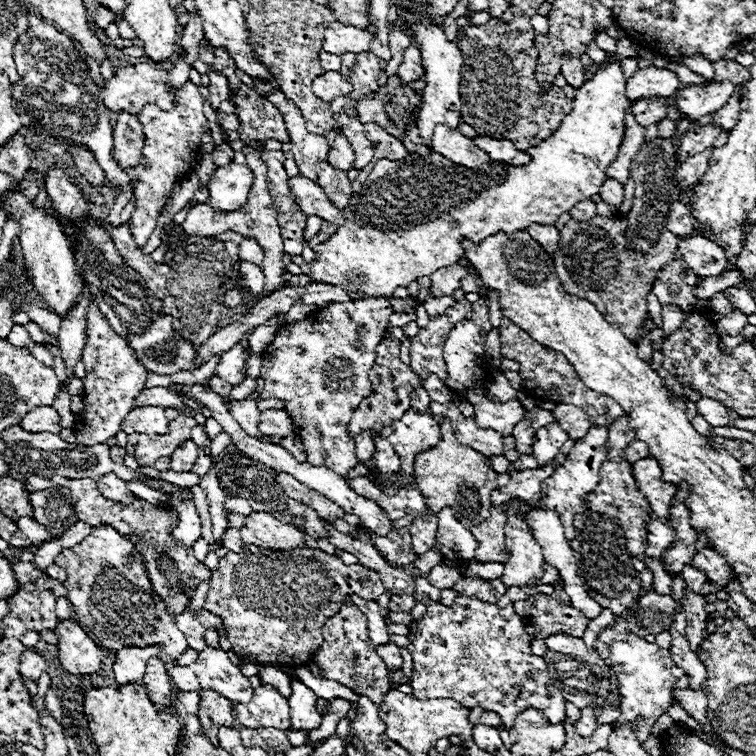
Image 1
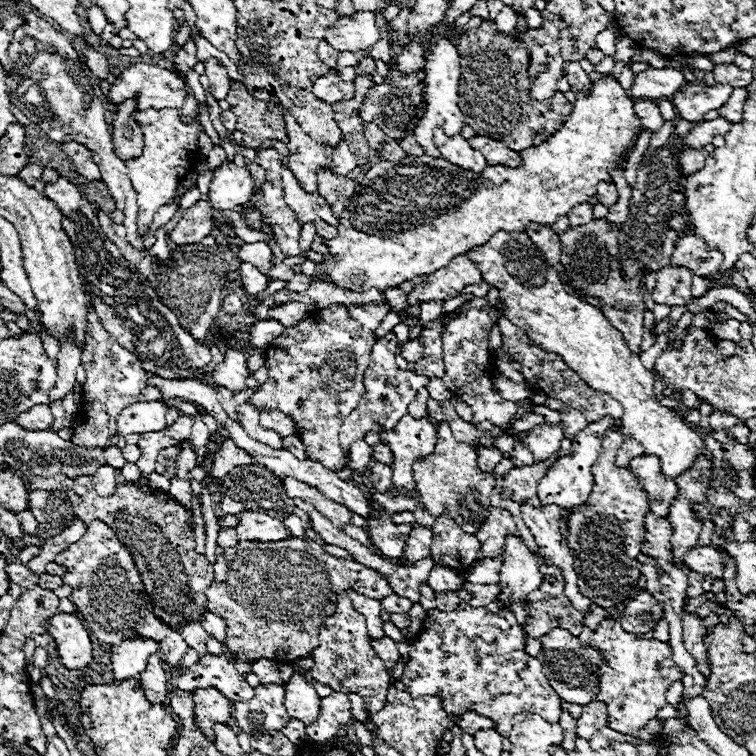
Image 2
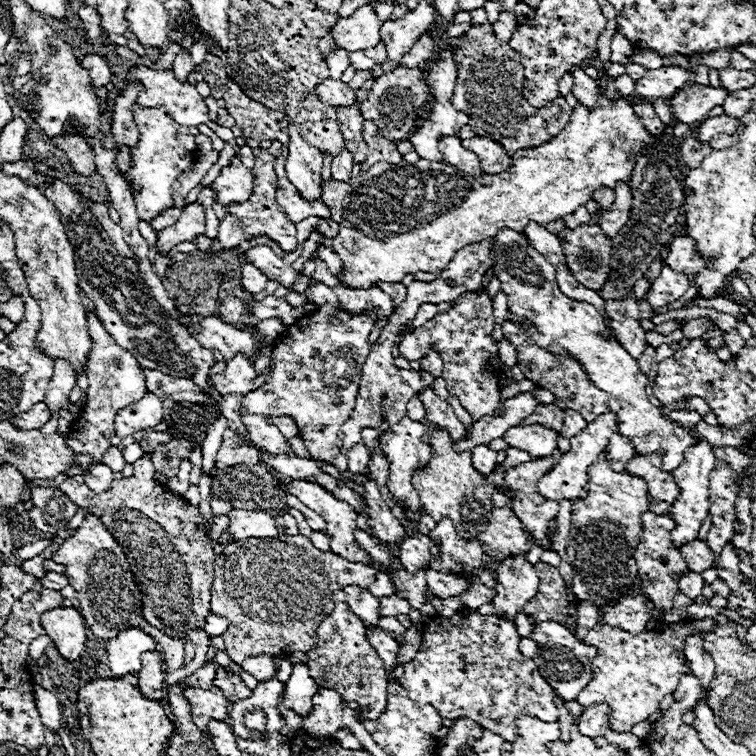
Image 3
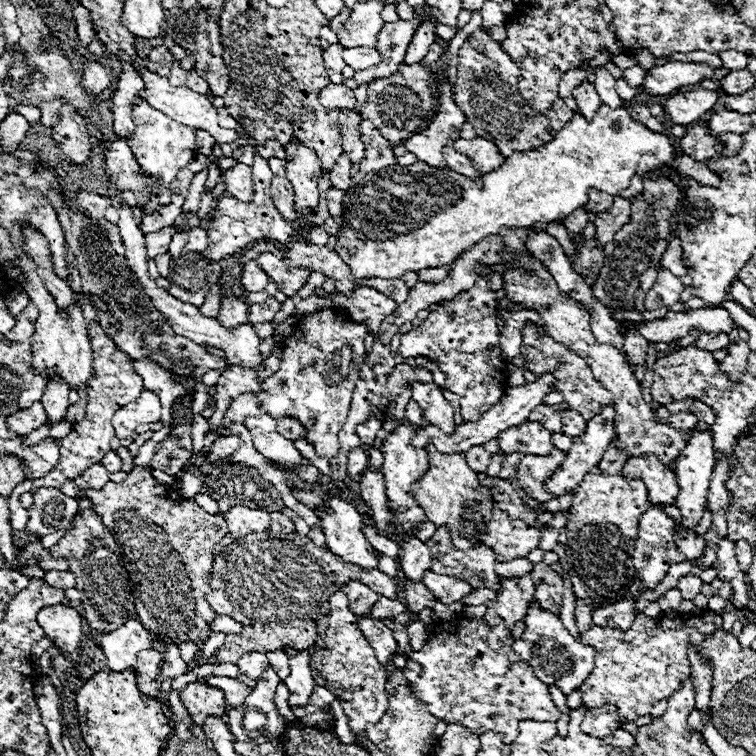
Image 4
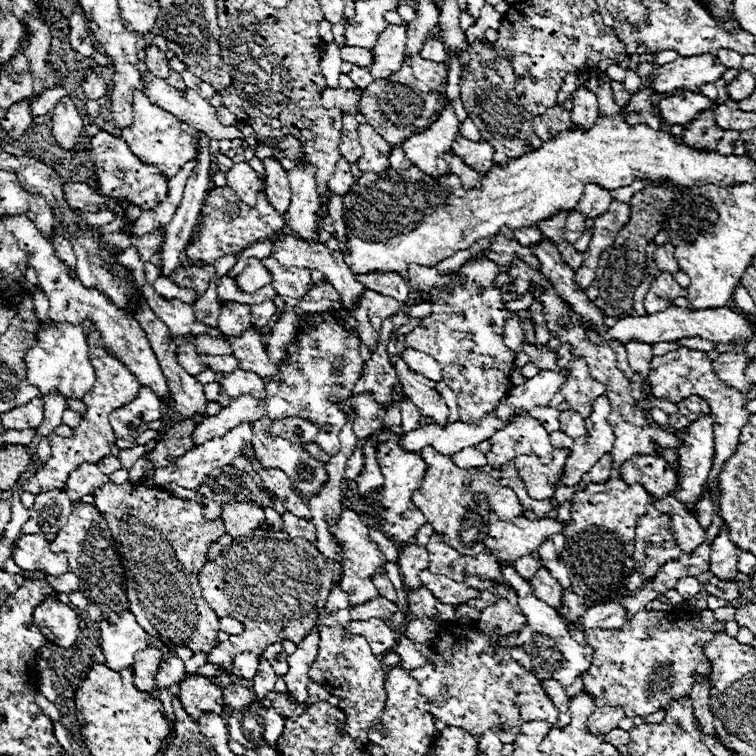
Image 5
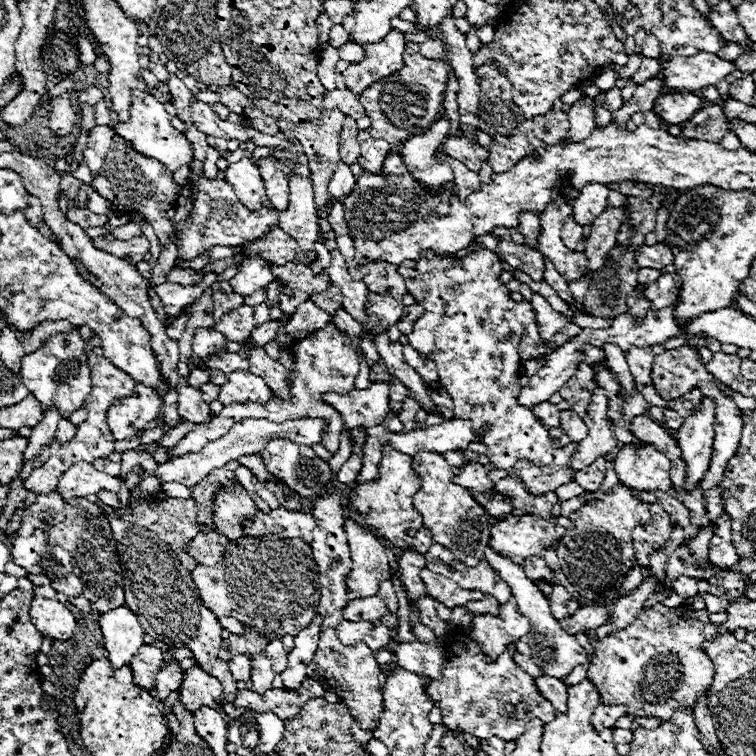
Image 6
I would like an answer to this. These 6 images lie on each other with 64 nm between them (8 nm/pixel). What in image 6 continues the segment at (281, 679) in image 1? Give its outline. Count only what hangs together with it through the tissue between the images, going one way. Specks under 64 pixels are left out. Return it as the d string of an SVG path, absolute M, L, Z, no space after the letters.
M238 654L238 656L234 656L234 658L228 662L228 666L230 666L230 672L232 672L232 676L234 676L236 680L244 680L244 682L250 680L252 666L250 666L250 656L248 656L248 654Z

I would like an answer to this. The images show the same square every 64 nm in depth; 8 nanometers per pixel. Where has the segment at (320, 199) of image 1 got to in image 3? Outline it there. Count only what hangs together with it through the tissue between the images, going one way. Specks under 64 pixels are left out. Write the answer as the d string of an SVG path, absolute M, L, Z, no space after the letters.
M284 158L276 160L276 174L278 174L278 200L280 200L282 208L284 208L284 212L288 212L288 218L294 224L302 222L308 216L318 216L318 218L324 218L324 220L332 220L330 210L322 200L308 202L298 194L296 186L286 176Z

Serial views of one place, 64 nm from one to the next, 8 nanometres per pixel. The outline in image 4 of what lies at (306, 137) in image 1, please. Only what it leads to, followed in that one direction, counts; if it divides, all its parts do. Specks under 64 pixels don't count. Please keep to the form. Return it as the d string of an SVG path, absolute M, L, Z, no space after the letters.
M292 140L296 142L296 156L294 160L286 162L286 176L296 192L296 210L316 208L320 198L318 176L322 174L320 158L308 146L300 144L300 140Z

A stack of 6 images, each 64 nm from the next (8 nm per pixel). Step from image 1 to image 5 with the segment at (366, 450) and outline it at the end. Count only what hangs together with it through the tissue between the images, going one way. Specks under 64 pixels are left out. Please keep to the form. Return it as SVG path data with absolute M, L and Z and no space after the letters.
M356 448L356 450L352 452L352 456L348 458L344 478L346 478L346 480L356 480L356 478L360 476L362 468L364 468L364 452L362 452L362 448Z

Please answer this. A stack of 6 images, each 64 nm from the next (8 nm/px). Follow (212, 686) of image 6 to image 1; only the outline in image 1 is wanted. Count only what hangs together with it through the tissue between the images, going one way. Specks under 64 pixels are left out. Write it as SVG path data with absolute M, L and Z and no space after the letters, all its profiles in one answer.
M204 690L202 692L202 702L200 702L200 724L208 736L208 740L212 740L212 744L220 744L218 742L218 728L226 726L226 728L234 728L236 718L232 716L232 702L224 700L224 696L220 696L218 692L212 690Z

